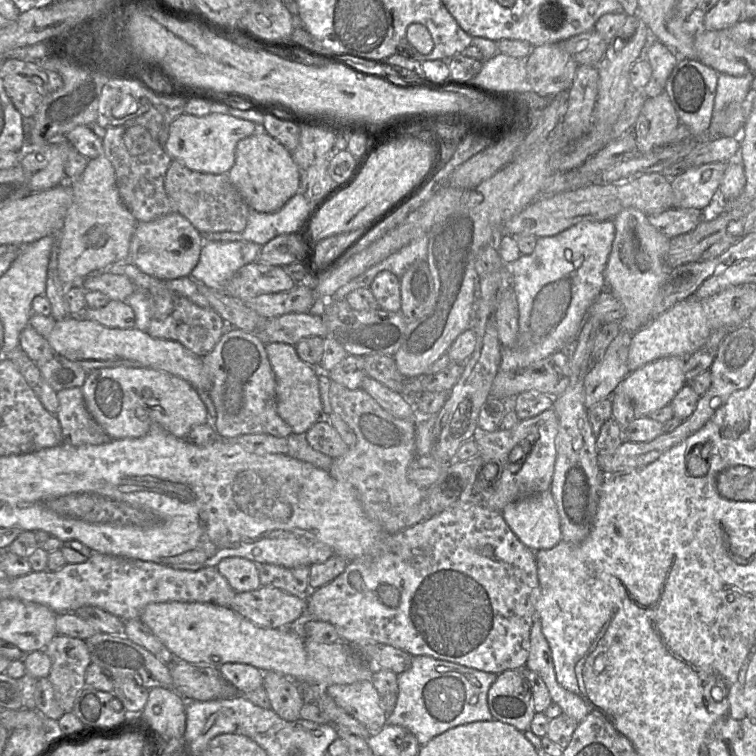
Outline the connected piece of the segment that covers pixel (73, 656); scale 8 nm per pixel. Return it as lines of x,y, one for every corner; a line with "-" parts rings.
56,635
43,649
51,659
48,675
58,704
64,713
72,712
74,702
85,687
85,674
92,663
86,642

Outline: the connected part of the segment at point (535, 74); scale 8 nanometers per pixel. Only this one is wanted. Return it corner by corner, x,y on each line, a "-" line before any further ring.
562,43
535,46
526,57
527,83
541,97
567,92
578,64
562,48

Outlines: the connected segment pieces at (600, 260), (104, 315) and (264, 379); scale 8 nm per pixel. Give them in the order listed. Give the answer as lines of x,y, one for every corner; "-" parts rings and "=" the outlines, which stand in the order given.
613,219
579,222
566,230
538,237
531,254
511,262
518,303
518,335
514,347
502,346
499,369
514,371
562,350
576,335
593,301
605,288
604,270
615,236
=
110,300
96,309
86,307
82,316
110,328
131,329
135,326
135,314
125,301
=
228,326
202,362
212,381
208,394
216,411
214,429
221,439
256,433
287,437
293,433
277,412
275,375
265,344
253,333

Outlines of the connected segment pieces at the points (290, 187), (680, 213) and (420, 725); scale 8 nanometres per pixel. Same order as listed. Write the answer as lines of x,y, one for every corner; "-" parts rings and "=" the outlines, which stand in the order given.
263,124
253,135
237,143
235,162
227,174
247,206
257,212
279,210
299,190
300,169
292,153
272,138
263,129
=
671,208
662,213
648,215
648,220
668,238
693,230
703,219
704,211
696,208
=
422,655
413,656
410,668
397,676
398,693
396,706
393,712
388,714
387,724
407,728
415,735
420,746
425,745
432,738
455,726
493,719
487,703
487,694
489,688
497,678
497,674
495,673
485,672
458,663

